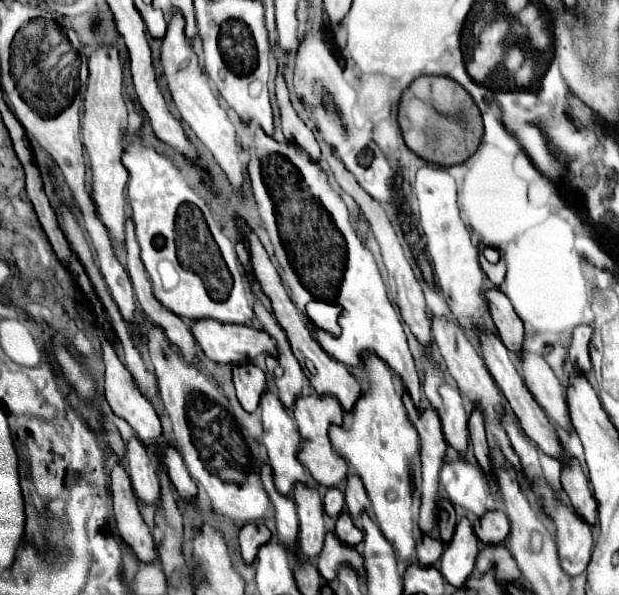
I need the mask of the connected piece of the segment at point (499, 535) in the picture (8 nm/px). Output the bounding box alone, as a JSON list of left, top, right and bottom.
[473,510,509,544]

